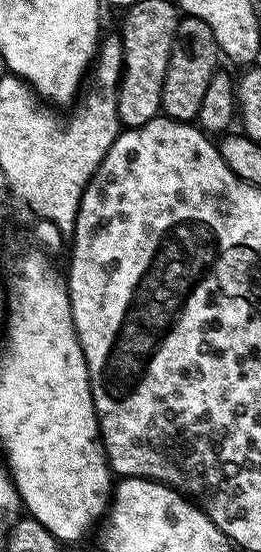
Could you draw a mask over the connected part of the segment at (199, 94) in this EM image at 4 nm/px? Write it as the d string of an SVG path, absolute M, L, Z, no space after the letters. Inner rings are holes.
M182 17L173 37L173 47L169 53L167 72L161 88L161 114L164 117L173 118L177 122L193 122L196 119L207 84L211 83L213 74L219 70L217 58L219 59L219 51L215 32L211 32L211 28L203 24L203 20Z

